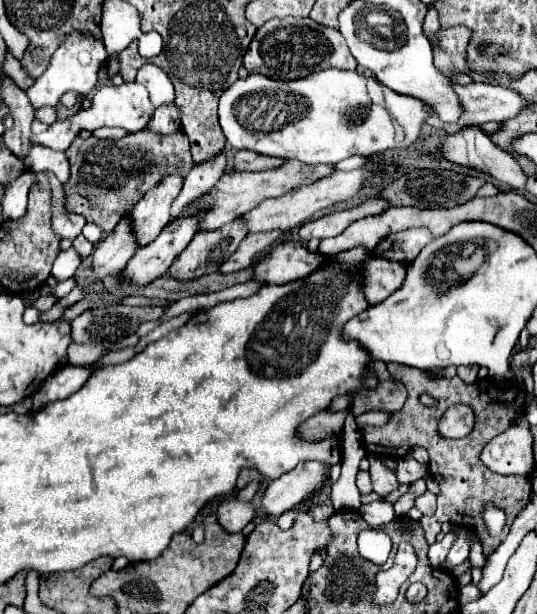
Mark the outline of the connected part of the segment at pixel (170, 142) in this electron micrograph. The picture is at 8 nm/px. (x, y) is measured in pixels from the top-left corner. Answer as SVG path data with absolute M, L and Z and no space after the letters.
M139 131L123 139L99 139L95 135L83 139L77 135L67 149L67 157L71 163L71 177L63 187L67 195L67 209L81 213L103 233L109 233L123 213L137 203L143 193L153 189L159 179L171 175L175 169L181 169L187 175L193 167L189 141L181 131L167 137L151 131Z

